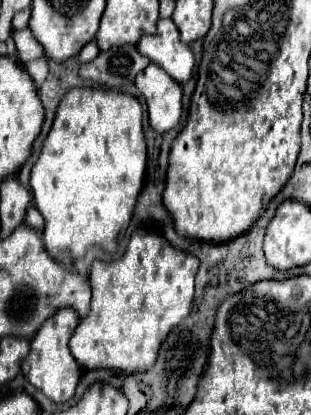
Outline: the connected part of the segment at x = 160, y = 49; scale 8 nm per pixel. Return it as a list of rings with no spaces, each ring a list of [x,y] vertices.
[[[160,18],[156,24],[156,34],[142,34],[136,48],[140,54],[148,56],[150,62],[162,66],[166,74],[176,78],[176,82],[182,84],[190,80],[194,56],[188,44],[180,40],[180,34],[170,18]]]

